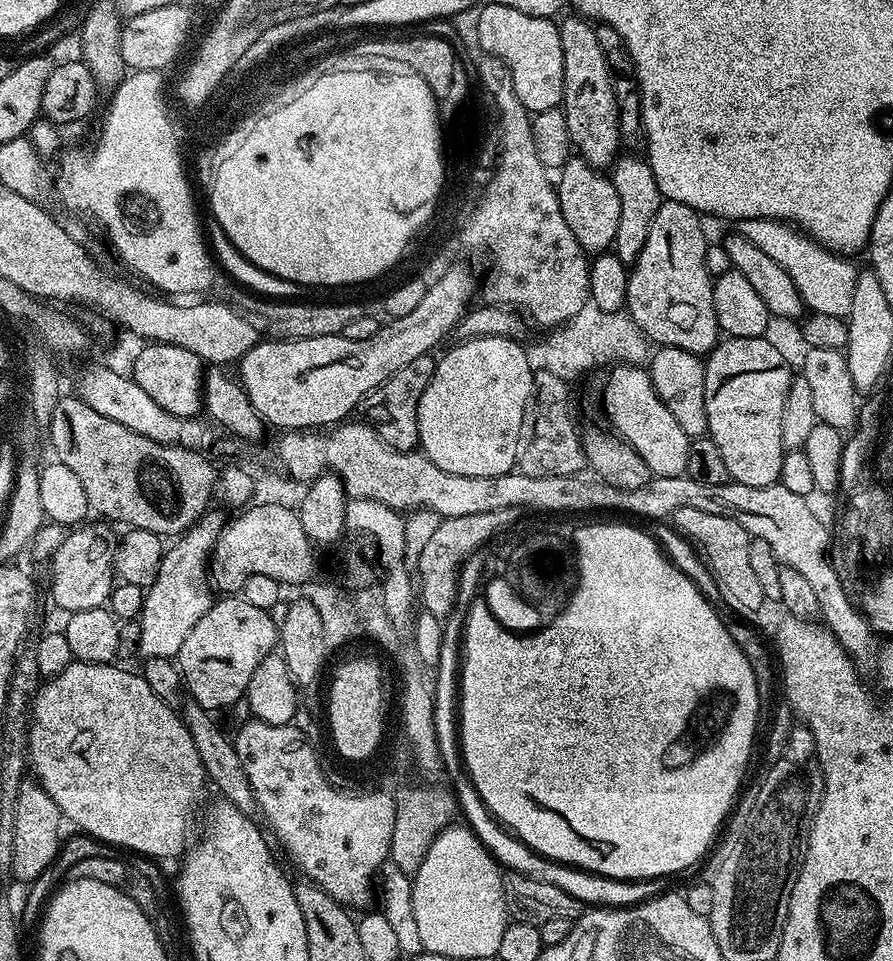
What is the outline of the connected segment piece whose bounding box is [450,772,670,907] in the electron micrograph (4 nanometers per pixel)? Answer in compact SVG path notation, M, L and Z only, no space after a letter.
M466 772L460 775L460 780L451 780L450 786L455 796L457 805L461 806L466 818L467 825L475 835L483 842L485 848L491 852L498 864L508 871L514 870L518 874L530 876L538 883L554 886L568 896L588 905L595 907L629 907L640 902L652 899L665 893L669 879L667 877L652 877L650 880L620 880L610 879L608 876L598 875L595 872L587 872L584 869L573 868L571 865L559 864L555 860L543 857L519 839L504 829L499 821L488 811L484 800L473 786L471 777Z

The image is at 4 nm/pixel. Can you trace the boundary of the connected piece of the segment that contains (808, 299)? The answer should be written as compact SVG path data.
M744 219L735 223L735 231L742 234L747 241L753 242L758 250L763 250L790 274L795 288L802 297L805 307L813 313L824 313L847 317L850 302L853 301L854 286L858 275L855 269L839 253L829 251L807 233L800 231L781 220Z

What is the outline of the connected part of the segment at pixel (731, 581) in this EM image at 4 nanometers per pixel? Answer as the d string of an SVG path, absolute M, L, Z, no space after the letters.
M682 506L682 510L674 510L670 518L671 527L691 542L708 571L711 572L718 590L721 591L723 607L733 608L737 617L748 618L766 604L762 594L762 585L750 566L750 542L752 537L734 518L722 518L722 514L705 514L703 510L693 510L691 506Z

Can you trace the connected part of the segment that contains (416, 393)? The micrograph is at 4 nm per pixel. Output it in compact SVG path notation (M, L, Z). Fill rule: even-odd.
M431 355L414 358L412 367L398 370L398 374L382 382L362 402L363 419L390 446L410 452L419 445L418 402L422 402L422 394L426 394L426 386L430 386L435 369L436 360Z

